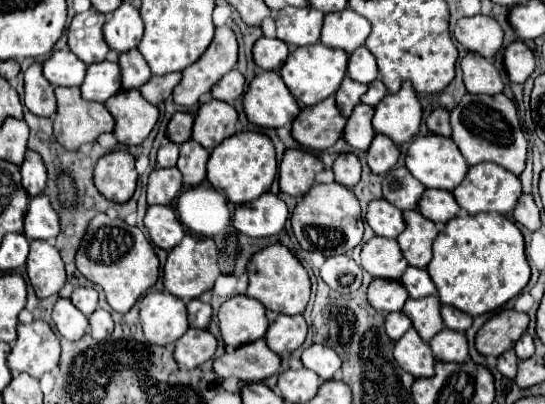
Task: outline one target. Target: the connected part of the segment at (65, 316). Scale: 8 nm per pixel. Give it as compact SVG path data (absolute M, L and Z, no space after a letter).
M58 299L52 311L52 321L58 333L68 341L80 339L88 329L88 319L72 305L70 299Z

